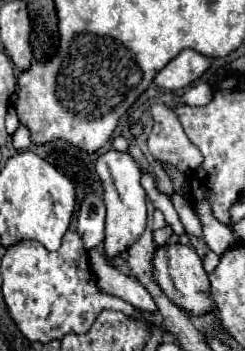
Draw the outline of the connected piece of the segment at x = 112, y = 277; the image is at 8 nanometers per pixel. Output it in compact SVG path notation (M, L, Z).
M97 250L89 252L89 262L91 262L91 272L97 278L97 286L111 296L117 296L129 304L133 304L139 310L145 312L155 312L155 302L149 296L149 292L133 278L125 276L117 268L113 268L105 256L101 256Z

